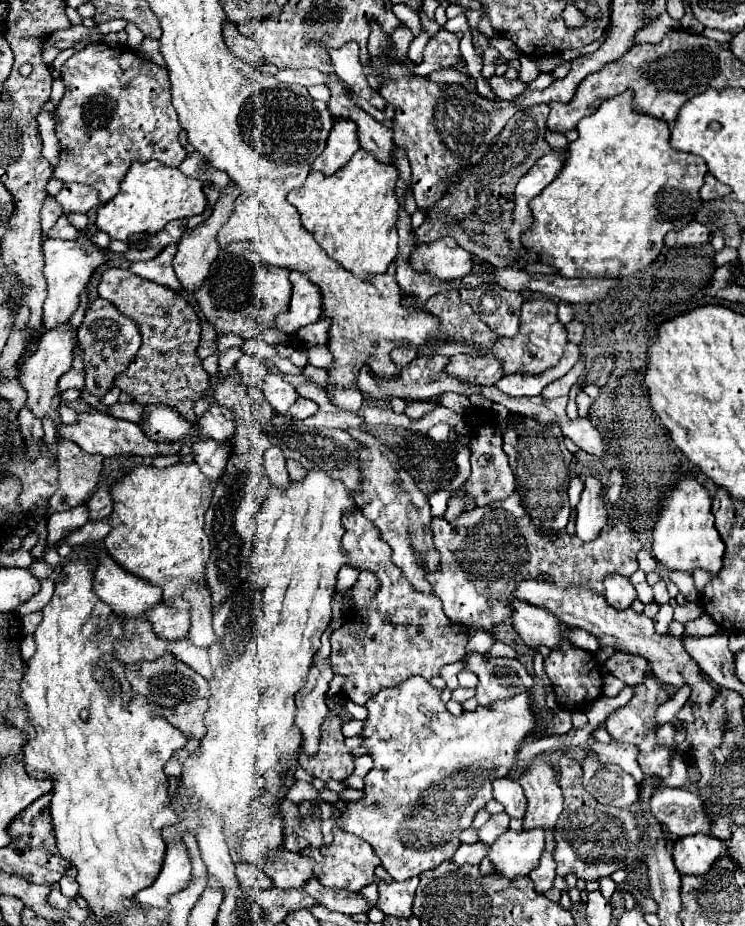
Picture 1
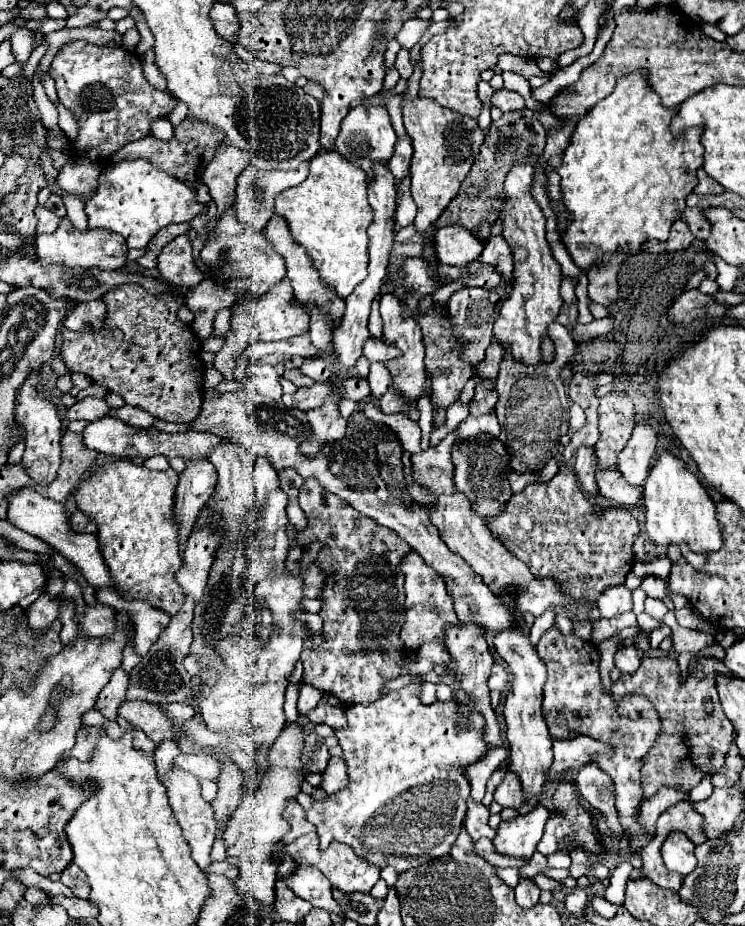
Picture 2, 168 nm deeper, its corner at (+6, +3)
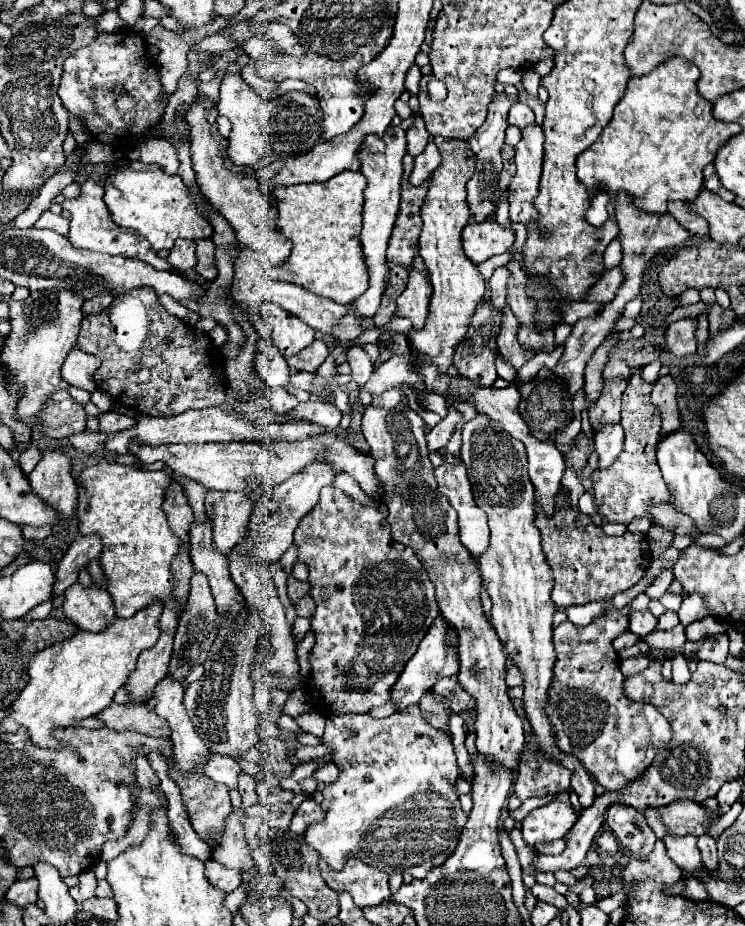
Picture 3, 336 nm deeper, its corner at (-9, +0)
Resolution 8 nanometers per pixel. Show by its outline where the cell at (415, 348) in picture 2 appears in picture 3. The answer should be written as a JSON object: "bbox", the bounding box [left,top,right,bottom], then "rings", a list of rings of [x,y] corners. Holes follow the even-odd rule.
{"bbox":[396,269,432,331],"rings":[[[412,269],[406,291],[396,299],[396,305],[398,305],[396,315],[408,317],[414,323],[412,329],[420,331],[424,327],[426,319],[428,319],[428,303],[430,303],[430,299],[432,299],[430,281],[422,273]]]}

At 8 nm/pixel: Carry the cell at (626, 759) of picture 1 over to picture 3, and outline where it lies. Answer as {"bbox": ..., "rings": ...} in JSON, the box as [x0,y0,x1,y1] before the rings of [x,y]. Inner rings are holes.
{"bbox":[514,747,570,801],"rings":[[[524,747],[524,755],[514,781],[514,791],[520,801],[526,801],[530,797],[542,797],[556,791],[568,791],[570,781],[570,769],[548,761],[548,757],[542,755],[536,747]]]}

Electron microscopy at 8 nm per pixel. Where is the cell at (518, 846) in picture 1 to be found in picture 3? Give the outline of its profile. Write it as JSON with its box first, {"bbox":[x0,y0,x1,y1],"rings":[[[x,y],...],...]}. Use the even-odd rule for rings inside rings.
{"bbox":[522,799,574,847],"rings":[[[554,799],[528,813],[528,817],[522,821],[522,837],[530,847],[534,847],[536,843],[548,843],[564,837],[574,823],[574,807]]]}

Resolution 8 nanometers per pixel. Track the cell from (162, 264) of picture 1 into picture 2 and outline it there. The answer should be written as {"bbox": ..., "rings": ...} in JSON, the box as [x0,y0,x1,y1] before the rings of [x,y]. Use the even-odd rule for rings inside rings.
{"bbox":[157,236,205,288],"rings":[[[177,236],[163,248],[157,268],[161,272],[161,278],[177,288],[193,288],[205,278],[199,268],[195,268],[191,242],[187,236]]]}

